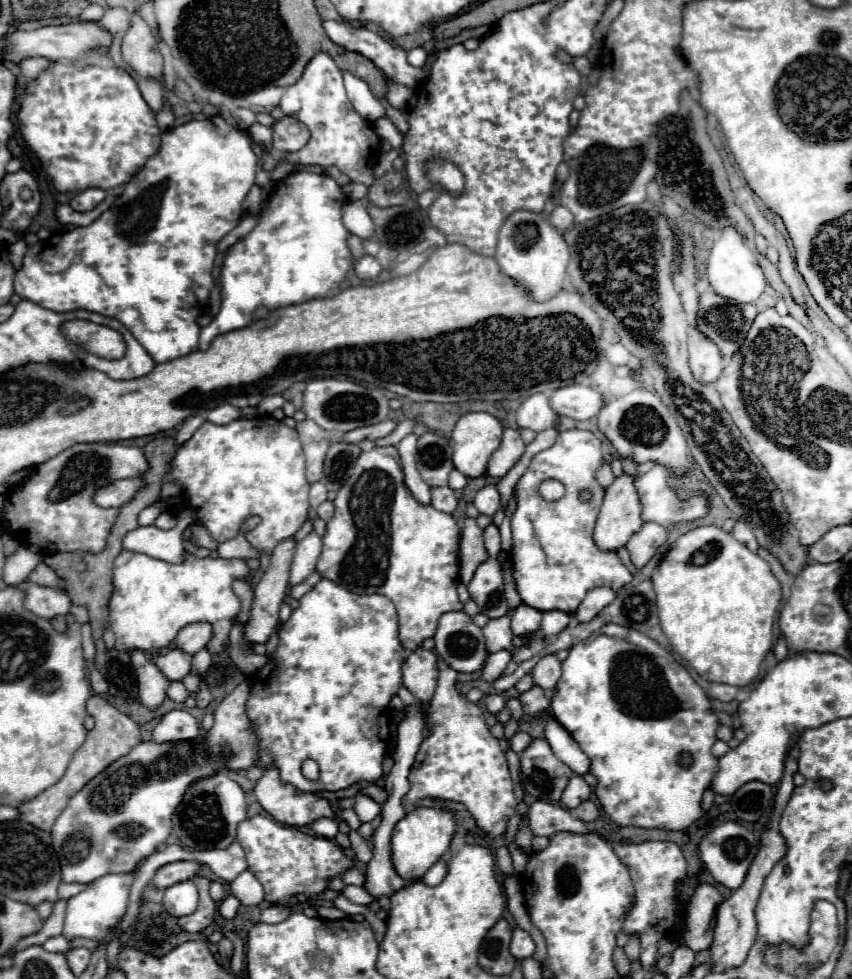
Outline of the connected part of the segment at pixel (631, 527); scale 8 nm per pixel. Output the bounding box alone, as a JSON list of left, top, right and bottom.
[594,475,642,551]

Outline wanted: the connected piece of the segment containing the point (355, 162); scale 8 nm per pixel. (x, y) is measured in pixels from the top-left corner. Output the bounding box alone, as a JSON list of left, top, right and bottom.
[280,53,380,185]

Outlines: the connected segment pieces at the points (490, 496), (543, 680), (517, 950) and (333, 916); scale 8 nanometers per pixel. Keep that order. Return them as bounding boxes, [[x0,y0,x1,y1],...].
[[474,485,502,517],[532,655,562,689],[510,927,536,961],[317,906,346,921]]

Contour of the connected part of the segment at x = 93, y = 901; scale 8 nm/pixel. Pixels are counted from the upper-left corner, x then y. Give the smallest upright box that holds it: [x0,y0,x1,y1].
[62,871,134,941]

